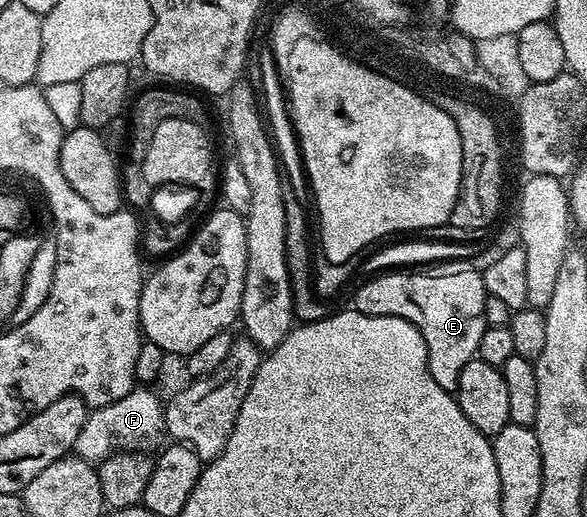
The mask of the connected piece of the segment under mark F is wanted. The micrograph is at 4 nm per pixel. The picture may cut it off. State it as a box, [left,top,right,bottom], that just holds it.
[73,388,166,464]

